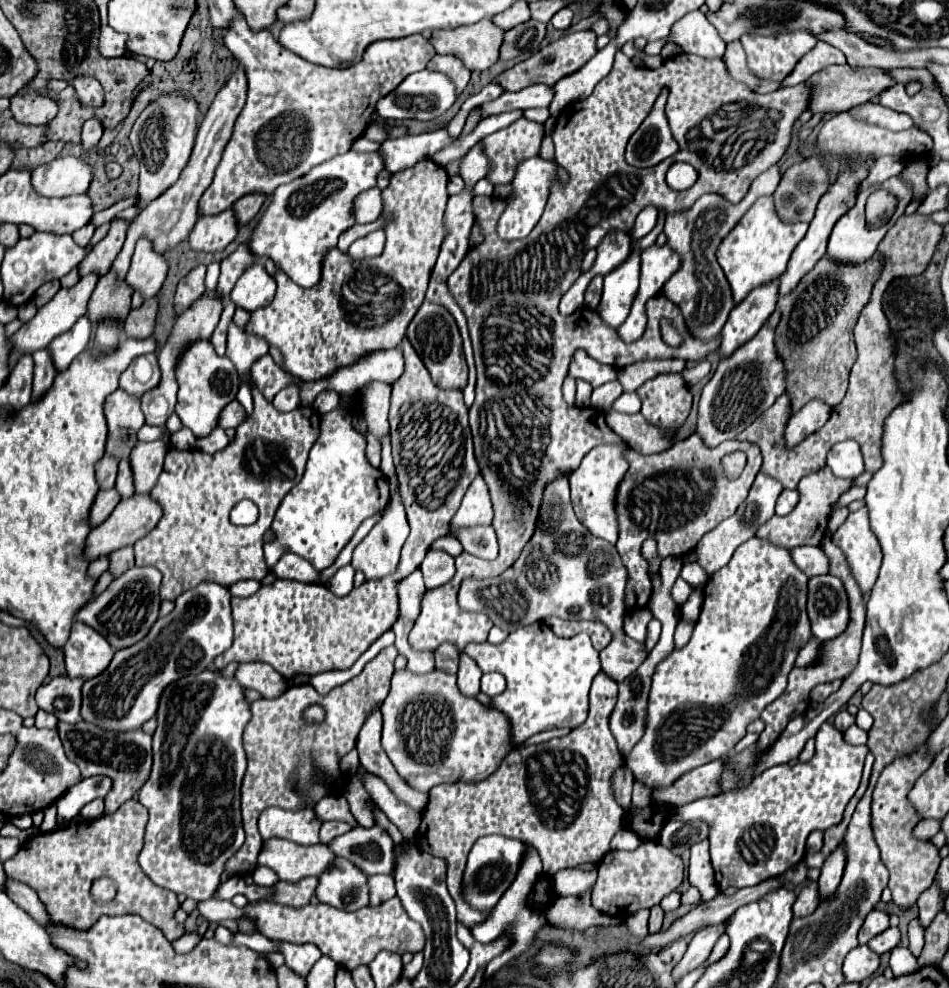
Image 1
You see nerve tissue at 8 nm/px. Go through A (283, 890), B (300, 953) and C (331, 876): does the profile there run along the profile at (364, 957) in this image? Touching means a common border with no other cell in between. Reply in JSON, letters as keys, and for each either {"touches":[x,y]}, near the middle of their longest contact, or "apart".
{"A":{"touches":[289,905]},"B":{"touches":[303,944]},"C":{"touches":[343,908]}}

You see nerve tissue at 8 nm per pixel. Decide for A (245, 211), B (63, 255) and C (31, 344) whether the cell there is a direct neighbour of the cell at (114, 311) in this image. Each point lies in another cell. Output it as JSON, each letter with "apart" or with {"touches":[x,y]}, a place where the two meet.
{"A":"apart","B":"apart","C":{"touches":[91,295]}}

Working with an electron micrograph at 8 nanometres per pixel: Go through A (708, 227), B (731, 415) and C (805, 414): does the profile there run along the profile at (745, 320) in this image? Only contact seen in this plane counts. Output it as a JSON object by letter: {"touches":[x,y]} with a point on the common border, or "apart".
{"A":{"touches":[727,318]},"B":{"touches":[743,343]},"C":"apart"}

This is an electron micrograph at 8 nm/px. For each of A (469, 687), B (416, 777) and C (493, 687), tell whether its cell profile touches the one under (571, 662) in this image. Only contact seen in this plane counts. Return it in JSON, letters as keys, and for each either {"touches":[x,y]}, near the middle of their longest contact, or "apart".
{"A":{"touches":[474,660]},"B":{"touches":[507,720]},"C":{"touches":[504,679]}}

